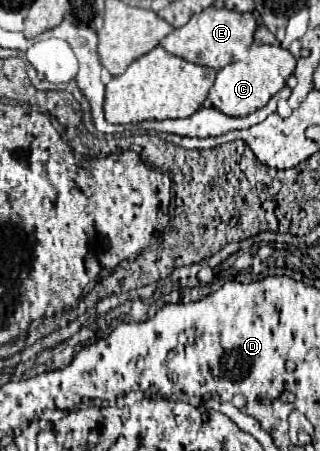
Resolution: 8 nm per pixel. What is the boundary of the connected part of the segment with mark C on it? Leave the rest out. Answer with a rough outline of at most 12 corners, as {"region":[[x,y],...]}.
{"region":[[253,44],[217,72],[213,108],[233,118],[263,108],[285,86],[295,58]]}

